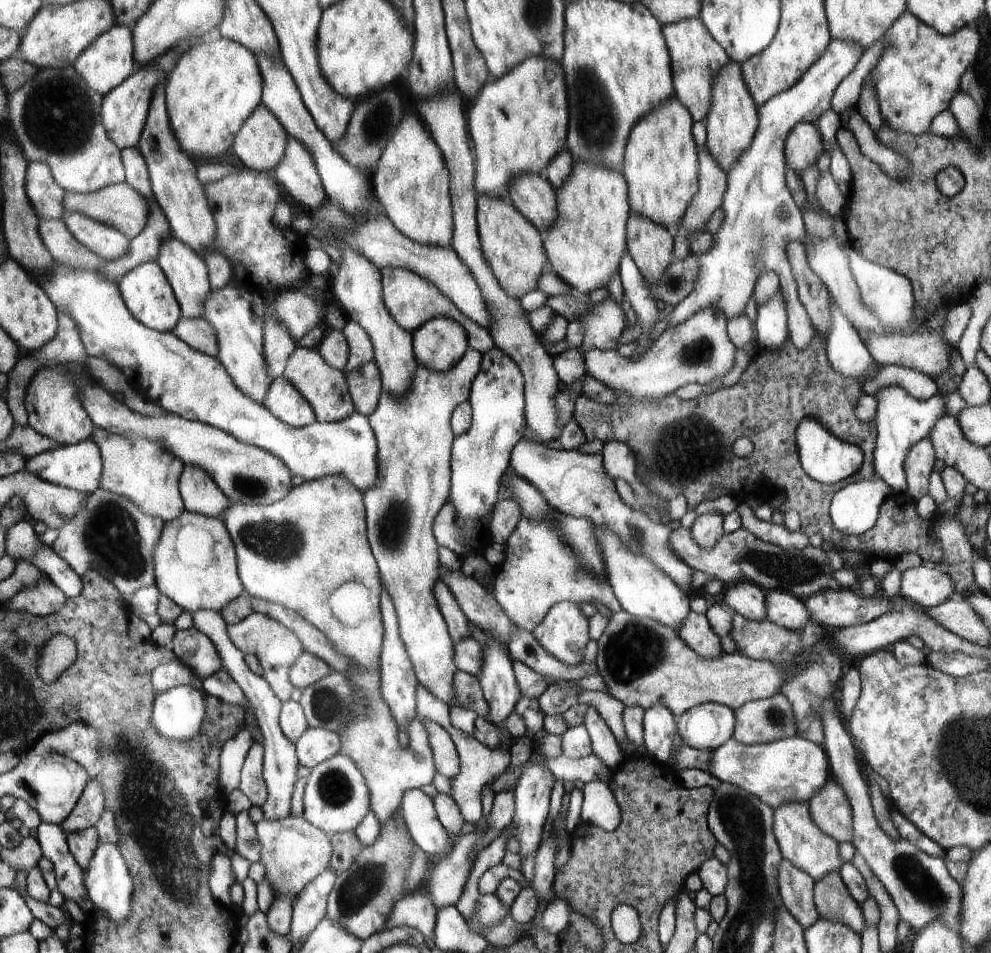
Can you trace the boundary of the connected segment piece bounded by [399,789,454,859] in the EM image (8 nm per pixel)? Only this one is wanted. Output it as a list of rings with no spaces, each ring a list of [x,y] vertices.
[[[409,790],[402,798],[399,810],[413,842],[420,848],[420,850],[426,852],[429,856],[438,854],[438,856],[442,856],[442,859],[446,858],[446,856],[452,852],[454,842],[452,842],[450,834],[444,830],[444,826],[440,823],[440,820],[436,815],[434,804],[432,804],[432,799],[426,796],[422,790]]]

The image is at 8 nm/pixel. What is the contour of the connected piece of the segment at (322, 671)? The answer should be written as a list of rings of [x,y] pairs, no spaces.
[[[306,651],[290,670],[289,680],[294,687],[304,691],[327,677],[331,672],[332,668],[328,663]]]

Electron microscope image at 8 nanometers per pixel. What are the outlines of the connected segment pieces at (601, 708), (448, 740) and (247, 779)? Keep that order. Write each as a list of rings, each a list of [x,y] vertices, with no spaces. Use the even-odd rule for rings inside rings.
[[[580,690],[576,694],[576,702],[577,704],[592,704],[596,708],[598,707],[598,711],[610,724],[617,739],[621,739],[625,735],[620,720],[622,705],[616,702],[613,697],[600,691]]]
[[[424,720],[421,723],[426,730],[430,750],[433,751],[437,772],[455,780],[456,776],[460,774],[462,766],[460,766],[460,758],[450,734],[440,724],[436,724],[432,720]]]
[[[254,741],[250,746],[240,789],[253,805],[262,807],[267,798],[267,787],[263,778],[263,744]]]

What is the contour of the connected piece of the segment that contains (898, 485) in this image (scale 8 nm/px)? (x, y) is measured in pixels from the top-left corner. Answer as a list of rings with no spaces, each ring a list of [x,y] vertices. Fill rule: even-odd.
[[[896,384],[884,386],[875,396],[878,398],[878,408],[874,420],[877,423],[877,446],[873,454],[874,470],[877,471],[877,477],[882,478],[892,488],[893,494],[906,495],[904,459],[910,447],[926,438],[936,420],[945,414],[944,399],[943,396],[936,394],[928,400],[918,400]]]

